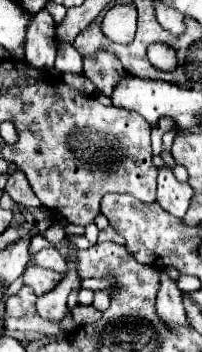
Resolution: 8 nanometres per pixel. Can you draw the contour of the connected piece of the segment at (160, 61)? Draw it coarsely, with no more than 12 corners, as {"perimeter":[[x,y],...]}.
{"perimeter":[[160,42],[148,46],[154,68],[172,72],[179,66],[176,48]]}

